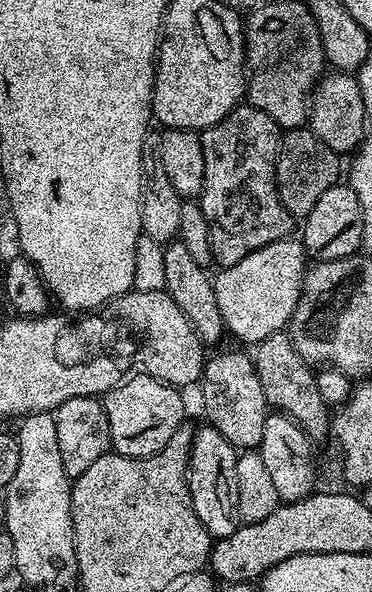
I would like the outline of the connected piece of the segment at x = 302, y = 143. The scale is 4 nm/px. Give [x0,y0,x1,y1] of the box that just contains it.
[276,129,339,217]

